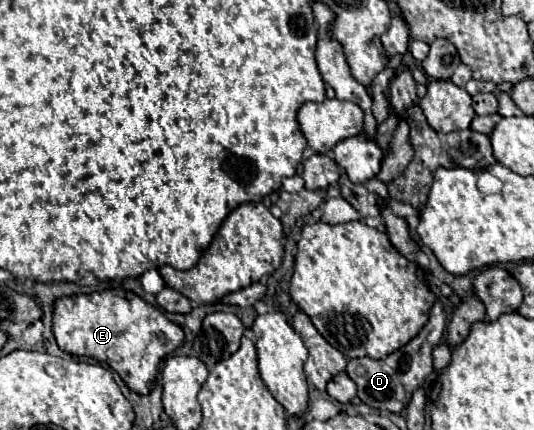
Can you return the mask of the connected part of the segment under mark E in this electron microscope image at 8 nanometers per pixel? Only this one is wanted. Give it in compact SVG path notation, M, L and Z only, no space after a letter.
M112 288L56 300L52 330L60 350L112 366L126 386L138 394L152 390L160 362L184 340L182 328L170 322L158 308L134 292Z

